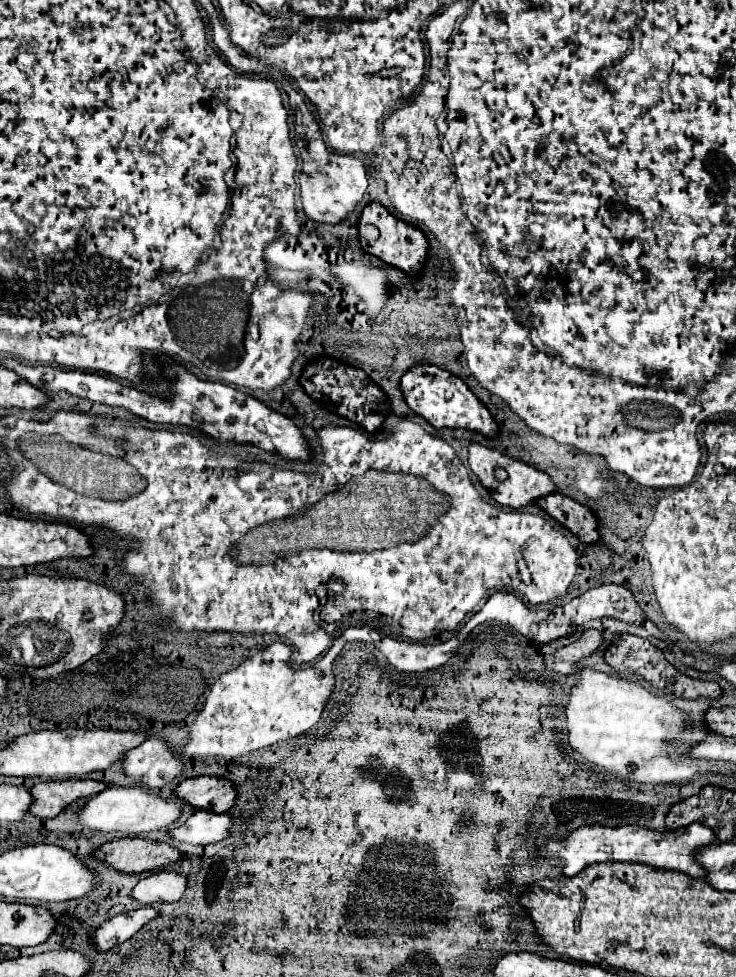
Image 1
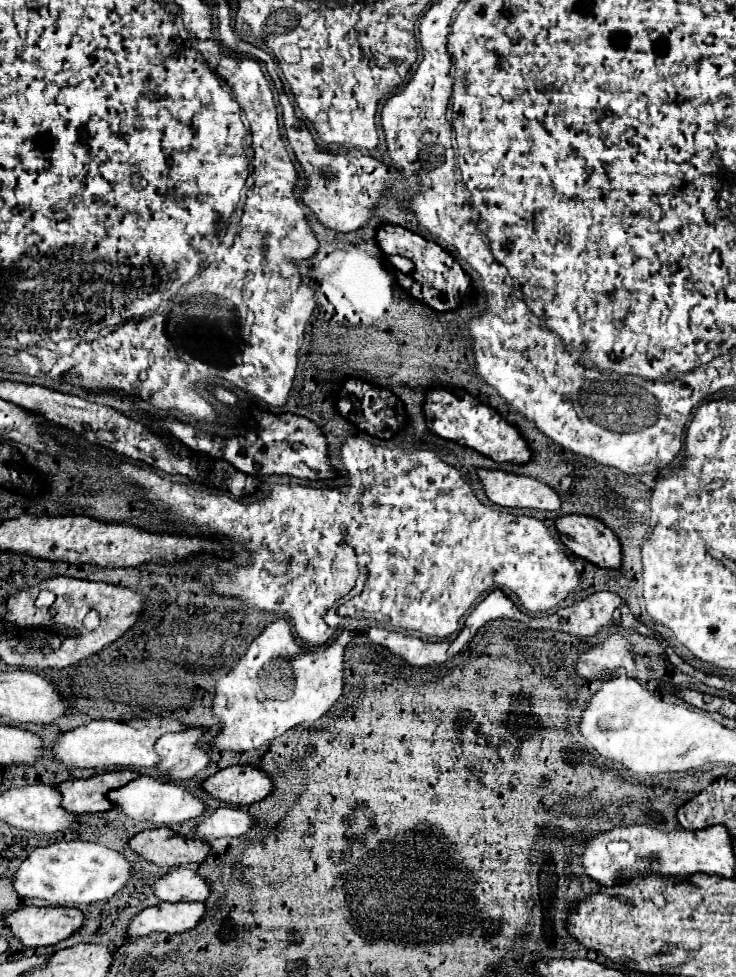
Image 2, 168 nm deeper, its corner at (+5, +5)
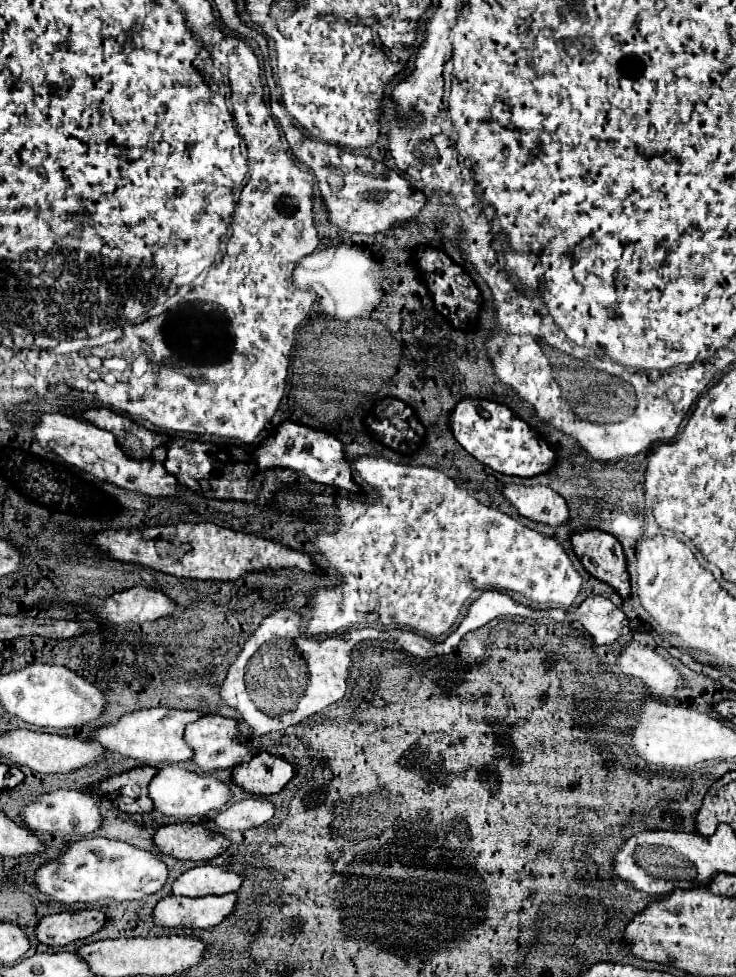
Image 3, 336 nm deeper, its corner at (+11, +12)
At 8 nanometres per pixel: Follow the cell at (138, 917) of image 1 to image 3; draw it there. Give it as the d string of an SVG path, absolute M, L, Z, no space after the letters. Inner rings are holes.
M236 893L206 895L206 897L164 897L156 909L154 919L164 927L192 927L210 929L220 925L236 909Z

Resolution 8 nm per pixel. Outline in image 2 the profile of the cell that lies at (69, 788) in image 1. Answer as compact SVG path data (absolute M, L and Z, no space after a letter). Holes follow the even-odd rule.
M116 770L104 772L86 780L66 780L56 784L54 788L62 794L62 808L72 814L86 814L86 812L102 812L110 810L112 804L108 802L106 794L112 788L120 788L134 780L138 774L130 770Z

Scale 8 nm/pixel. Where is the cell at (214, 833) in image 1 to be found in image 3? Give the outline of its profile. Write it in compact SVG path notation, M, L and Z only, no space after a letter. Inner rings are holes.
M244 799L238 803L228 805L224 811L220 811L220 815L216 817L216 825L218 829L252 829L252 827L260 827L266 821L272 819L274 815L274 803L270 803L268 799Z

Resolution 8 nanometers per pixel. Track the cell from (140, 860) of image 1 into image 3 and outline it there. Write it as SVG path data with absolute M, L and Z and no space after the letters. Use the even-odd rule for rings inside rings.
M194 823L164 825L156 831L154 843L162 853L186 861L210 861L230 847L226 835Z

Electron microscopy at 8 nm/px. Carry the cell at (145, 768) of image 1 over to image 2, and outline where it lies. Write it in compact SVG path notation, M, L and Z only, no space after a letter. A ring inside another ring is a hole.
M186 728L184 732L164 734L156 740L154 748L160 756L156 770L164 780L188 780L208 766L210 756L198 746L202 734L204 728Z

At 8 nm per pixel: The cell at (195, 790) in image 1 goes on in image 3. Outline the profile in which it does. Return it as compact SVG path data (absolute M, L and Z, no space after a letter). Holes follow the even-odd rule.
M266 751L252 757L250 763L242 763L234 769L234 781L256 795L280 793L294 775L296 767L292 763Z

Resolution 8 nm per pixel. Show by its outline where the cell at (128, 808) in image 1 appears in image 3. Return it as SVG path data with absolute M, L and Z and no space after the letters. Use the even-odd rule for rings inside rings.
M180 765L162 767L158 771L158 775L152 779L148 791L150 791L150 797L154 801L156 811L160 811L164 815L176 815L176 817L192 817L192 815L202 817L208 811L222 809L232 797L230 789L222 781L218 781L216 777L202 777L194 771L180 767Z

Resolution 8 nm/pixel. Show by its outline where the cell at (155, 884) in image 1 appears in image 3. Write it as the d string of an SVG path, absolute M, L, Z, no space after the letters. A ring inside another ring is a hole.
M202 865L192 871L186 871L174 885L174 895L186 895L186 897L204 897L204 895L226 895L232 891L238 891L244 881L244 875L214 867L214 865Z

